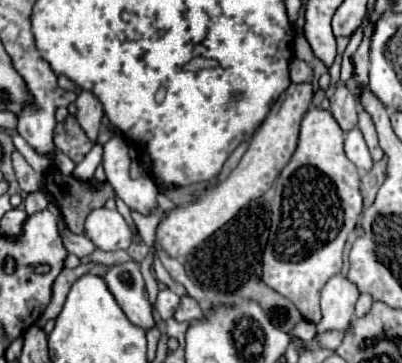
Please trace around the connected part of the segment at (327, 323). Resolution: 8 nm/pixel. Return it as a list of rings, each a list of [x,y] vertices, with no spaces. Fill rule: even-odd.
[[[341,272],[335,274],[321,290],[323,320],[317,324],[317,332],[345,330],[353,320],[357,298],[359,290],[355,290],[355,282],[347,280],[347,276],[343,276]]]

